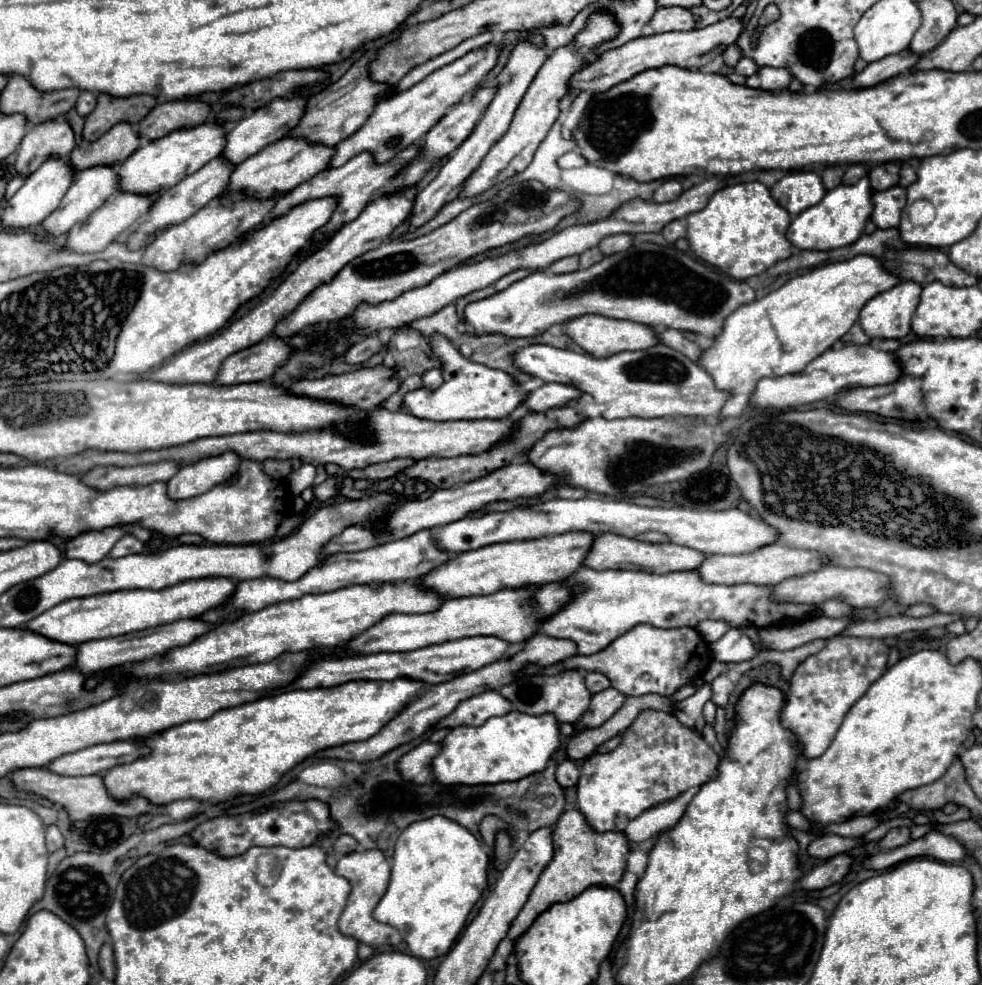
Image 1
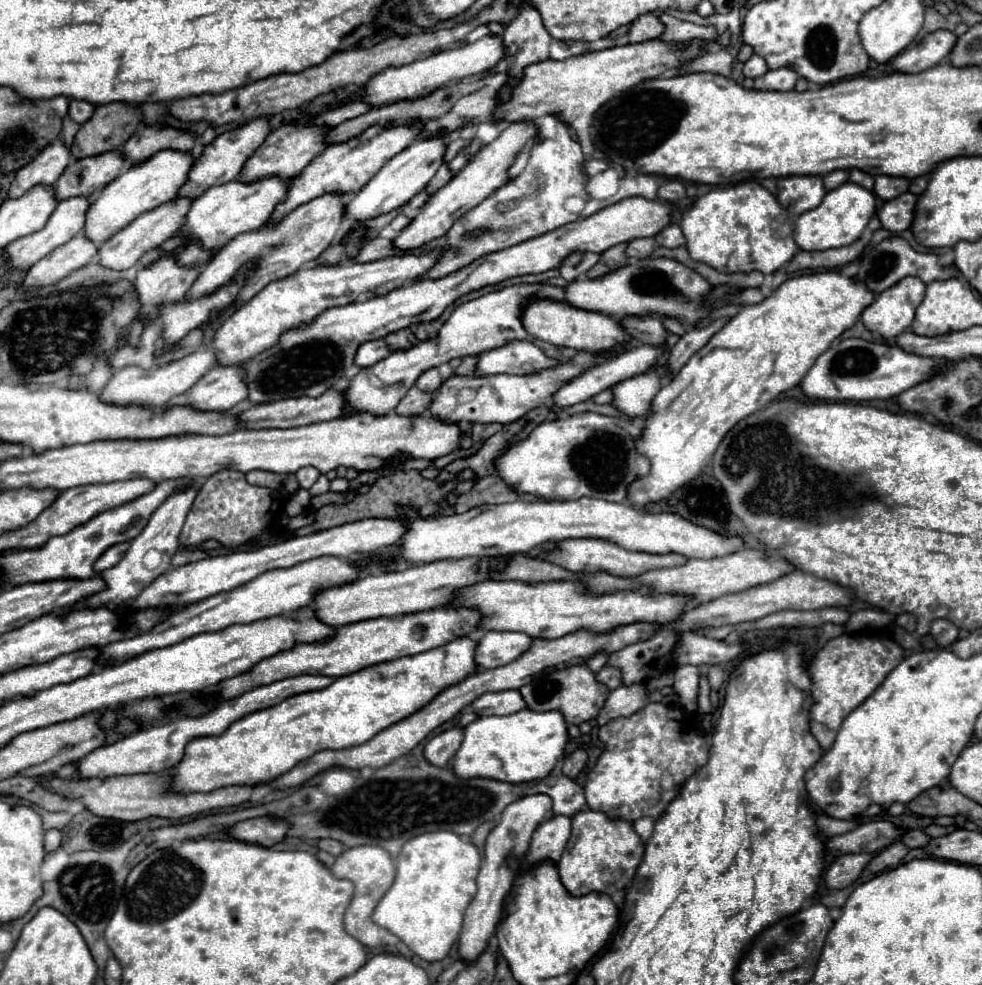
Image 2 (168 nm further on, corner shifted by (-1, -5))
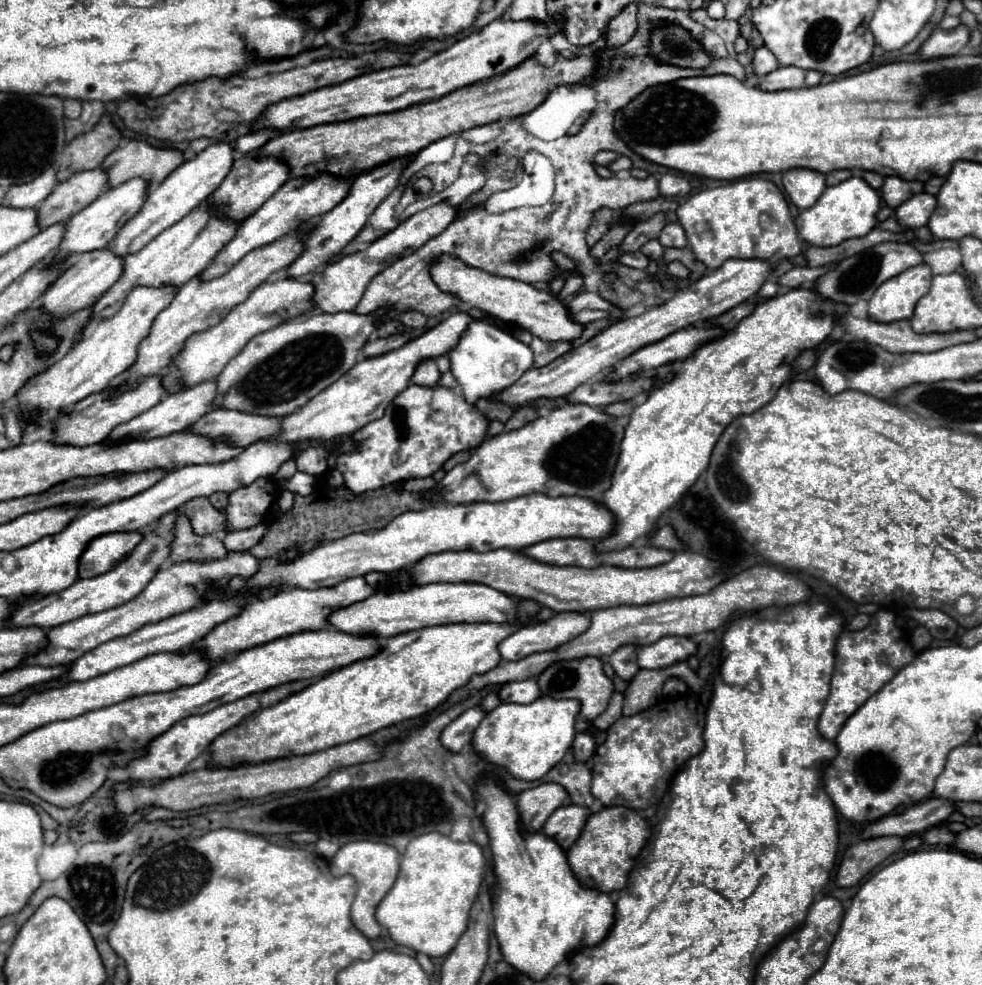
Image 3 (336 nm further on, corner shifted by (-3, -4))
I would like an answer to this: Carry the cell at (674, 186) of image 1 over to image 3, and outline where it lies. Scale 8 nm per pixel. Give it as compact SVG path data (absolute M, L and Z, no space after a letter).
M667 172L659 180L659 192L667 198L683 198L691 192L691 184L682 174Z

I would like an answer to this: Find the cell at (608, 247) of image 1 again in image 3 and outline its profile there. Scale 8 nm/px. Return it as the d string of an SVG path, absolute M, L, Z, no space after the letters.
M649 240L649 242L641 248L641 252L643 252L645 256L653 258L655 262L659 262L659 260L661 260L661 256L663 256L663 252L665 252L665 248L663 248L657 240Z

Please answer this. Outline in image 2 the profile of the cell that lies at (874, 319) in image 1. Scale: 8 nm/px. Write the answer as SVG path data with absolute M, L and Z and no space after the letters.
M905 277L897 285L879 293L875 301L863 311L861 321L871 333L891 341L909 329L915 317L915 309L923 297L925 283L917 277Z

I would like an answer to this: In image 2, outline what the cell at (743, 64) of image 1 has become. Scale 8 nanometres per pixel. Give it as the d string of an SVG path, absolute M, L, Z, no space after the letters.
M753 55L753 57L743 65L743 75L745 75L745 77L751 77L751 79L763 75L765 71L767 71L767 63L765 63L759 55Z

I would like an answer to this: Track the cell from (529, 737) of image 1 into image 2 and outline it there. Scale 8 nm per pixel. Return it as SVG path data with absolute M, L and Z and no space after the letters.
M523 709L503 717L479 717L465 727L461 747L451 759L451 767L457 777L465 779L485 777L505 783L537 781L551 773L559 757L565 753L567 739L567 725L563 715L557 711L535 713L531 709Z

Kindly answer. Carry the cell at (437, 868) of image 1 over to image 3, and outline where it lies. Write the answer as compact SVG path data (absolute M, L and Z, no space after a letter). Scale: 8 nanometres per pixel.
M445 834L417 836L401 856L397 882L377 906L375 918L393 942L431 958L447 956L469 924L469 910L483 882L485 856L475 842L455 842Z

